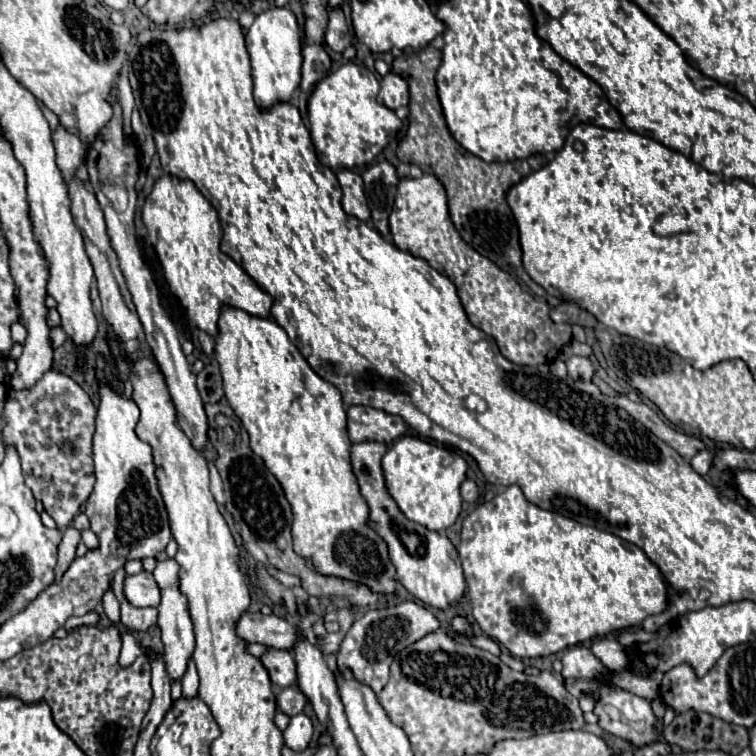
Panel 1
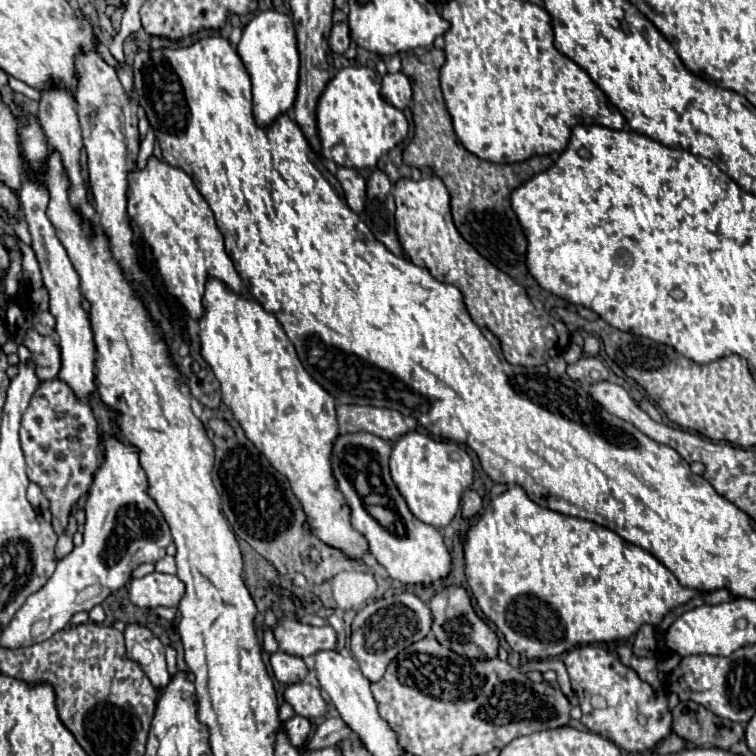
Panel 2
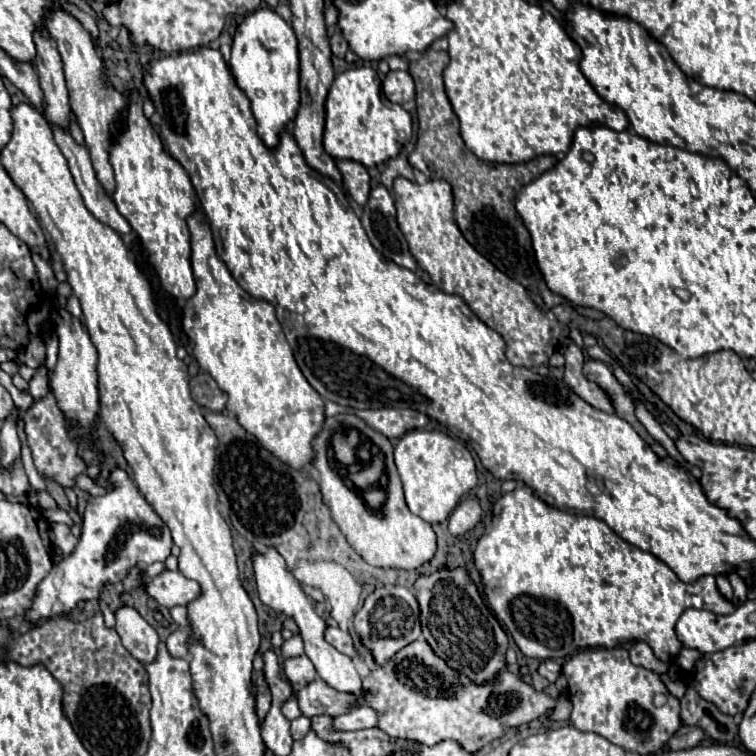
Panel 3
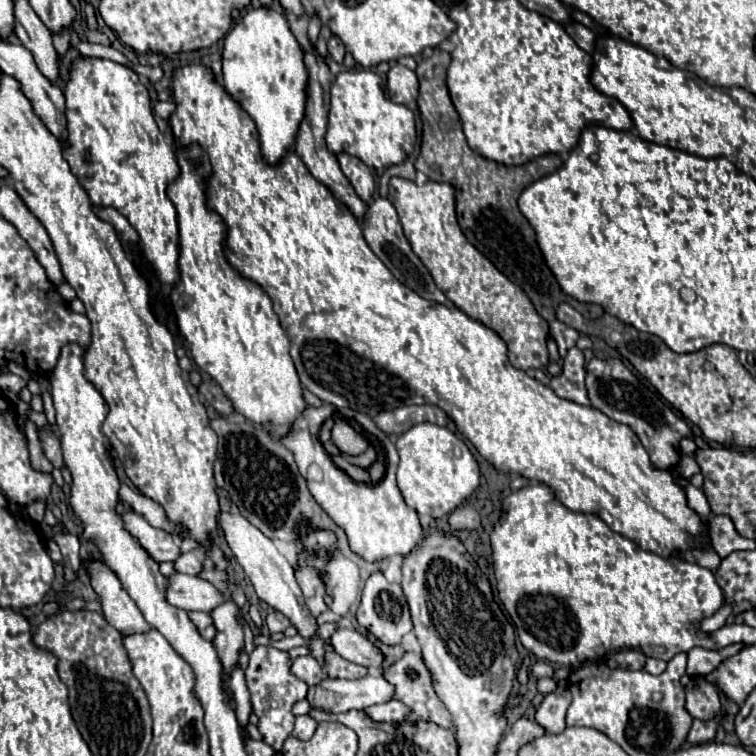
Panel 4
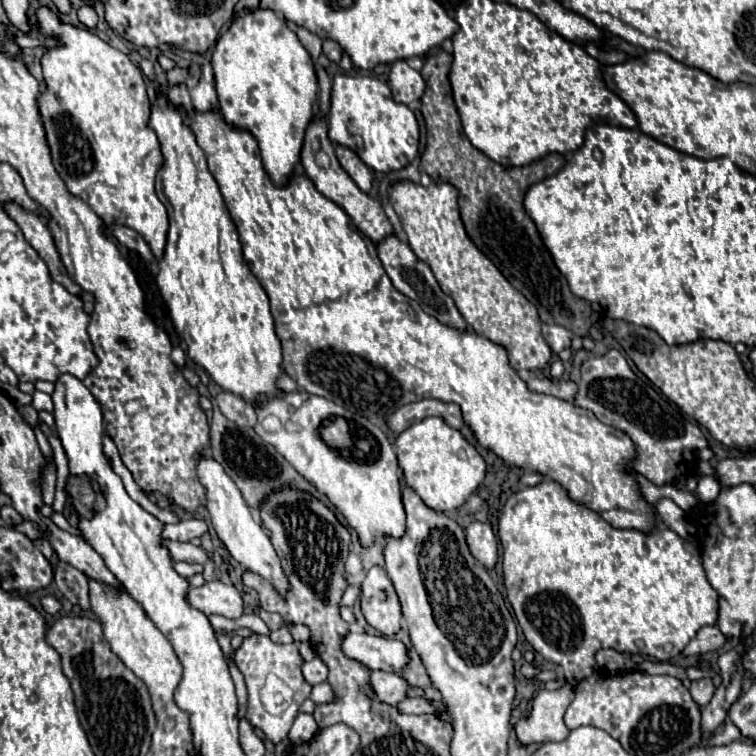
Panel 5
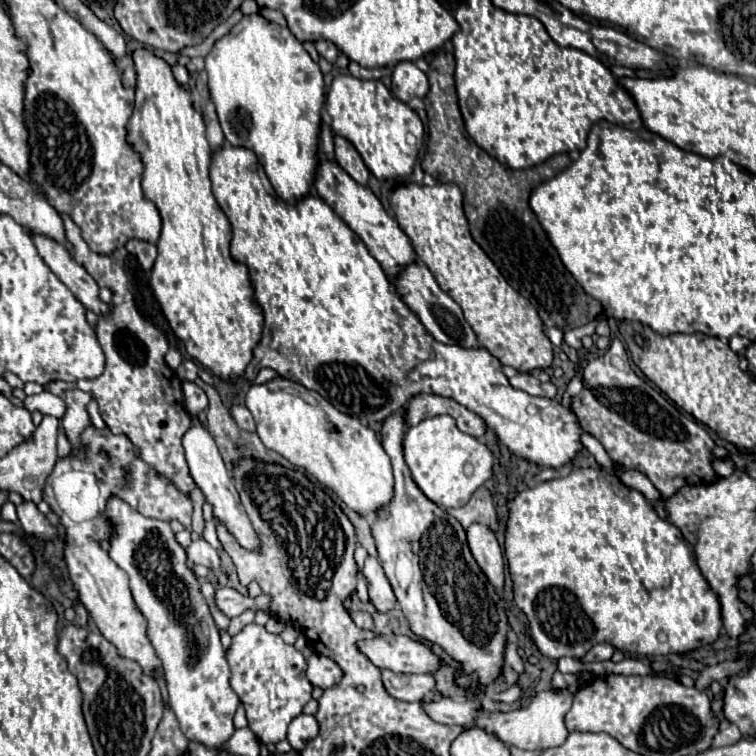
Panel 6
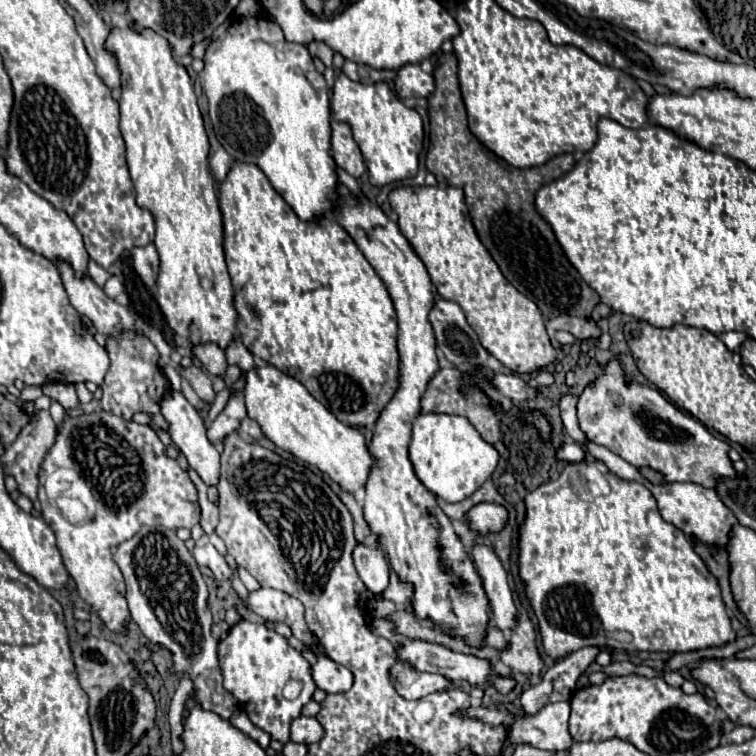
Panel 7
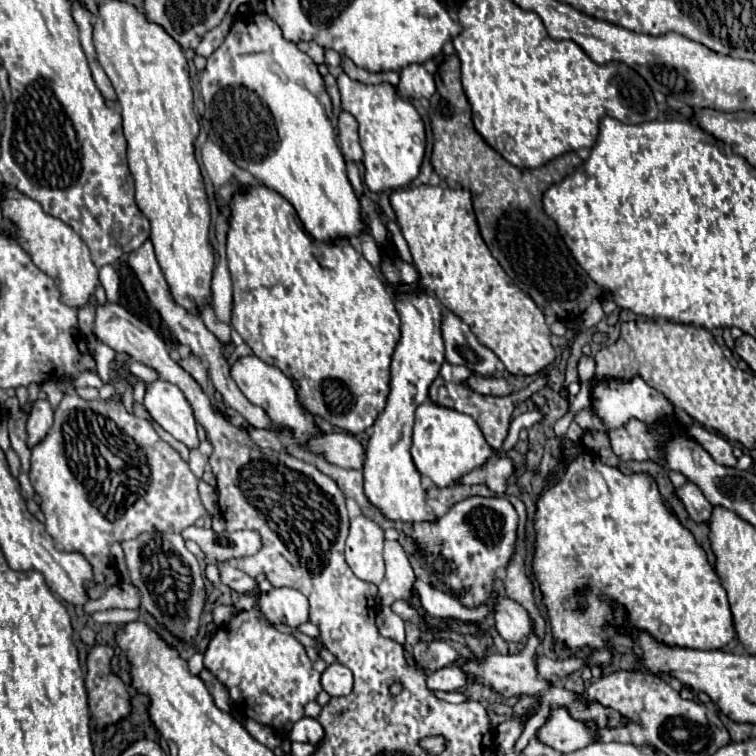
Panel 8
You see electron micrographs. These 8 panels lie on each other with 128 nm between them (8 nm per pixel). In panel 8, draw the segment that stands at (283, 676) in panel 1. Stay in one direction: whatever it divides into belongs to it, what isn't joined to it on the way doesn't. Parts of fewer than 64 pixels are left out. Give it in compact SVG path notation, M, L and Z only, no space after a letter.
M330 664L322 674L322 688L330 696L348 696L352 692L352 672L342 664Z

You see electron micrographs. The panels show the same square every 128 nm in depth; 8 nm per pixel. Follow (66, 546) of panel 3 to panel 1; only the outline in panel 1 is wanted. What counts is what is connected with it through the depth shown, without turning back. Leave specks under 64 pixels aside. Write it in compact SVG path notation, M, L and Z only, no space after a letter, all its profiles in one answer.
M50 370L34 388L10 392L4 418L4 444L16 444L26 486L34 498L42 500L58 528L66 528L94 488L92 436L96 406L72 378Z

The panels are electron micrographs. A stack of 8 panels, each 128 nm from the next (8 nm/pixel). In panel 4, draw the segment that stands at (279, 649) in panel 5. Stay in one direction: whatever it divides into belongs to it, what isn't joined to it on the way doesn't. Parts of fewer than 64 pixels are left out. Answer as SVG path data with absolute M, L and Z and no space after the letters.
M256 646L250 652L248 668L244 670L246 686L250 690L252 706L254 706L252 712L258 716L258 730L262 732L264 742L270 744L276 752L282 748L284 740L292 734L292 728L294 728L292 706L304 700L308 692L308 686L290 672L290 666L292 666L292 658L288 652L276 650L270 646Z

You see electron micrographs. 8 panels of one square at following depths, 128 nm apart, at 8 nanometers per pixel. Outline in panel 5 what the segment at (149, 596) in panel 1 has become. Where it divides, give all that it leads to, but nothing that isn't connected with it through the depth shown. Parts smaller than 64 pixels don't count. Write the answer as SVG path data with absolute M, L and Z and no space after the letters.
M220 580L206 582L200 588L190 588L188 602L206 616L220 614L226 618L240 618L244 610L240 592L232 584L222 584Z

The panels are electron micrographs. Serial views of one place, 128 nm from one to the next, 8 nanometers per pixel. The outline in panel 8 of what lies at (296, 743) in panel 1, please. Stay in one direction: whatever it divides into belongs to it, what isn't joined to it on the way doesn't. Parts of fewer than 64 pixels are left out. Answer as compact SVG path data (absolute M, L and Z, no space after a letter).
M308 716L300 718L290 732L292 742L310 742L314 746L320 742L322 736L324 736L324 728L320 726L320 722L314 718L308 718Z

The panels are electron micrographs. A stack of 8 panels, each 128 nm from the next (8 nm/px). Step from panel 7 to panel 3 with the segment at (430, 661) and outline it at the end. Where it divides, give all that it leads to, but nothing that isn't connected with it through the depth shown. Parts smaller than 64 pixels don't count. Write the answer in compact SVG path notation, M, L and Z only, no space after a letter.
M338 626L336 628L326 628L326 640L342 654L350 656L350 658L360 658L358 650L354 648L354 640L350 636L350 632L346 630L340 630Z

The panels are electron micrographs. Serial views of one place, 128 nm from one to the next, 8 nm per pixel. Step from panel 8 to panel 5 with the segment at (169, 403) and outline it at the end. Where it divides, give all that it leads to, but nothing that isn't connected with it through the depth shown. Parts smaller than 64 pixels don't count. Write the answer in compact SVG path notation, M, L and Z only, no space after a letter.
M202 454L196 460L196 472L198 472L200 484L206 488L206 508L208 508L212 526L214 526L216 534L220 536L220 540L226 544L232 558L238 560L244 568L272 580L272 584L276 584L276 588L280 592L286 592L288 590L288 580L284 576L284 570L280 568L280 560L276 556L276 550L272 548L268 534L262 530L262 526L254 518L252 508L244 502L240 490L236 488L232 478L224 472L222 464L216 462L214 458Z

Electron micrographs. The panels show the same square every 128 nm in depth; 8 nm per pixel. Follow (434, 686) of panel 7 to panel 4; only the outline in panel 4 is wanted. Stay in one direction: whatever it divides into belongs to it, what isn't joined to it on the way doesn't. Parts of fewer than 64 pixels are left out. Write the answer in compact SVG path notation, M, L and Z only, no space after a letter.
M382 674L364 676L358 680L332 680L324 678L320 684L308 690L308 702L312 708L326 712L348 712L352 708L364 710L374 704L382 704L394 698L394 686L386 682Z

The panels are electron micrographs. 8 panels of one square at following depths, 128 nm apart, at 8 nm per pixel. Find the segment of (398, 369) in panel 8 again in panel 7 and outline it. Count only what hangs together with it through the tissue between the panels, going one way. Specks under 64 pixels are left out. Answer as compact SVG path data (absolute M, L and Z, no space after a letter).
M342 184L338 186L338 208L336 208L336 222L352 236L356 246L362 250L366 260L372 264L372 268L378 272L382 282L386 284L390 298L396 308L398 316L398 354L400 354L400 372L398 372L398 390L388 402L388 406L380 412L380 418L376 422L372 440L368 444L368 450L374 458L368 482L366 482L366 498L364 498L364 518L370 524L372 532L380 536L380 548L388 554L392 570L406 582L414 584L414 612L420 618L430 620L432 624L440 624L444 632L452 636L462 636L470 646L482 646L482 638L486 636L486 626L490 620L490 606L486 592L482 588L482 580L468 556L468 550L462 546L458 534L454 532L448 516L440 510L436 504L436 498L432 492L424 488L424 484L414 474L412 462L408 458L408 446L412 436L412 422L420 414L420 398L430 382L430 378L440 370L438 356L436 356L436 338L432 324L428 320L428 314L434 306L436 294L432 292L430 276L422 264L422 260L414 254L412 246L400 232L400 228L386 218L386 214L372 204L366 196L360 200L352 198L348 188Z

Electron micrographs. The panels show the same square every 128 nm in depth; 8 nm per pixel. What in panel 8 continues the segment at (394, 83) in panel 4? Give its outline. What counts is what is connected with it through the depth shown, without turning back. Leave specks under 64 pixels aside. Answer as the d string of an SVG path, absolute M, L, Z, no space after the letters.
M410 64L402 68L400 72L400 84L398 84L398 94L402 98L430 98L436 92L434 78L426 72L422 64Z

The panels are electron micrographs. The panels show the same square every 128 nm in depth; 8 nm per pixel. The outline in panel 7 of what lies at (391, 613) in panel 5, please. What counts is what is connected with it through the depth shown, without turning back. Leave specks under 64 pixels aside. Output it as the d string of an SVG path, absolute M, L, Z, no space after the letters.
M362 542L356 544L352 552L352 560L358 576L366 584L366 588L374 594L380 594L388 586L388 558L382 548L370 548Z

